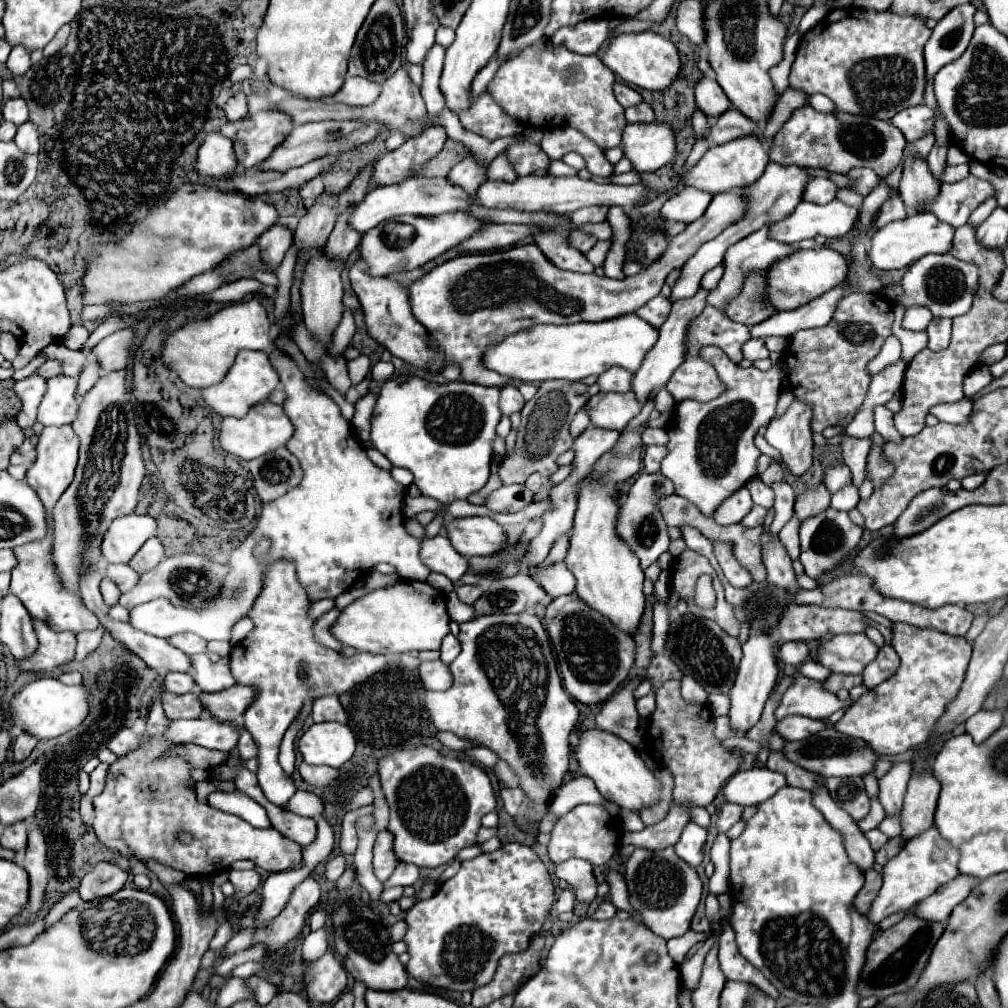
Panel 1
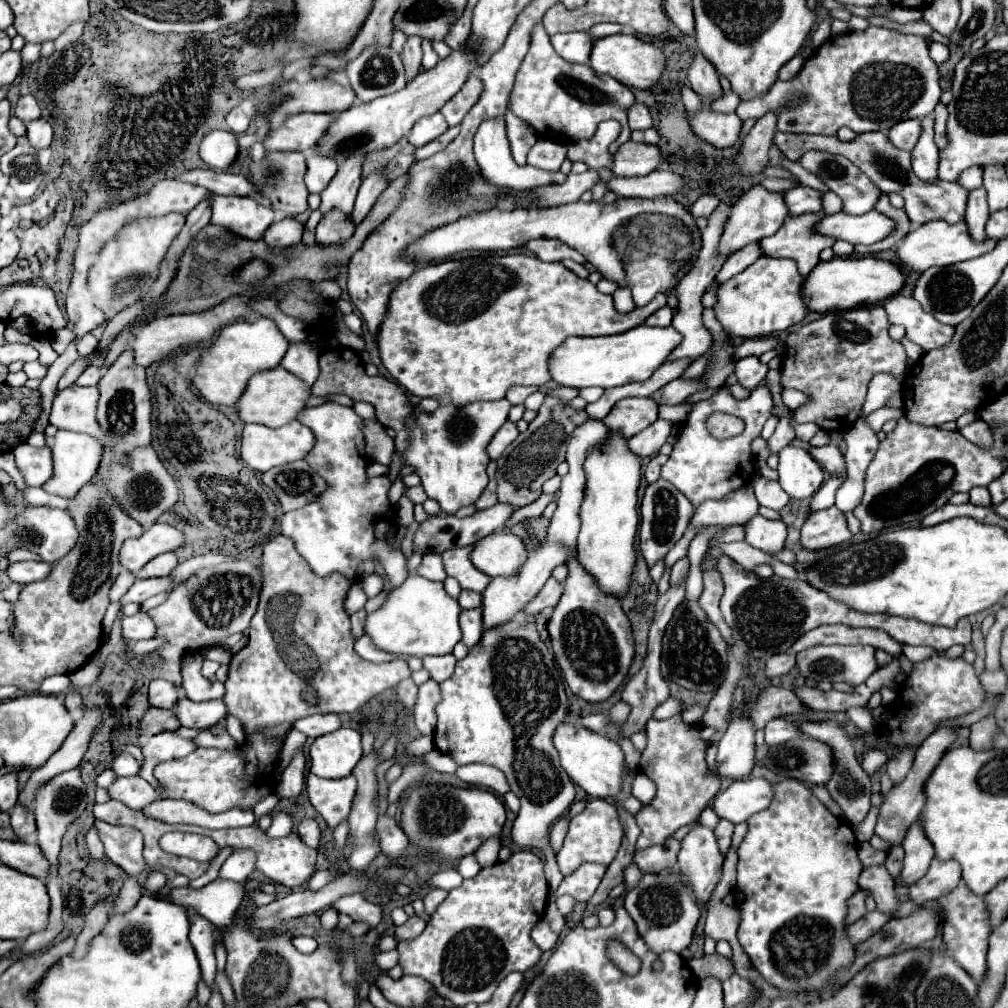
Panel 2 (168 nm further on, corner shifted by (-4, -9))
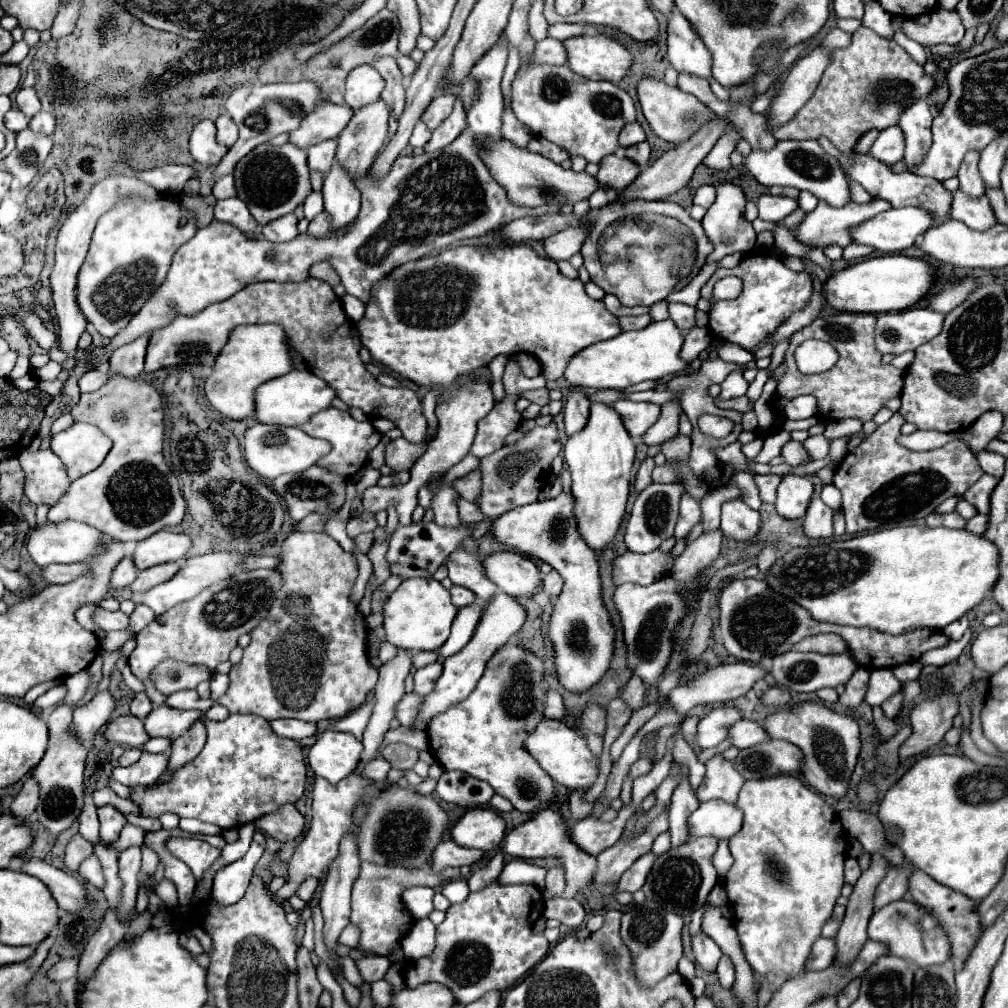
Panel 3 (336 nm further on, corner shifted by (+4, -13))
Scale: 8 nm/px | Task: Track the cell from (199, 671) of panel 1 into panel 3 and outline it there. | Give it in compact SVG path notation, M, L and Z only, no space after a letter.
M180 690L180 692L174 692L172 696L166 698L166 704L172 706L172 708L178 708L178 710L200 710L200 712L206 712L214 700L212 698L200 698L196 690Z

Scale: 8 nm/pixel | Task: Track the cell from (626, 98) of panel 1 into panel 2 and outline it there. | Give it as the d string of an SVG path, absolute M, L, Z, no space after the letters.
M634 104L628 110L628 120L630 120L630 130L652 128L652 118L650 118L650 112L644 104Z

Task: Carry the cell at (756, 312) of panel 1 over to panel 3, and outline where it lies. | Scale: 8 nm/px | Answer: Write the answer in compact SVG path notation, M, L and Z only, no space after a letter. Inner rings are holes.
M748 254L736 268L718 268L712 278L702 286L702 298L712 300L712 306L708 310L708 328L714 338L726 340L732 344L738 344L746 350L768 338L780 324L784 324L794 312L802 310L810 296L812 296L812 278L808 272L792 272L784 266L782 260L764 256L764 254ZM736 276L742 280L742 292L734 300L714 302L712 300L712 288L720 278Z

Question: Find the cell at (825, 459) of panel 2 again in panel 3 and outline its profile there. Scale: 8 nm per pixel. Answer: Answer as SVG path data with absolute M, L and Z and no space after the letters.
M790 440L790 442L784 446L782 456L784 456L786 464L790 464L790 466L802 466L802 464L812 462L812 458L810 458L810 454L804 450L804 446L802 446L800 442L794 442L794 440Z

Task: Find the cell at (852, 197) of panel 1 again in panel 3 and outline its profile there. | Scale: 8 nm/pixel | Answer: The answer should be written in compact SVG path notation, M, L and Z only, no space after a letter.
M800 192L800 196L798 196L798 204L804 212L812 212L818 206L818 202L820 200L816 200L816 196L812 196L810 192Z

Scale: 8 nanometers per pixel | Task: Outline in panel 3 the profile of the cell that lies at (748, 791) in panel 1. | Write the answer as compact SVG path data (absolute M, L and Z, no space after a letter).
M708 800L698 806L690 816L690 834L698 836L716 836L718 840L734 836L742 826L742 812L736 804L724 800Z

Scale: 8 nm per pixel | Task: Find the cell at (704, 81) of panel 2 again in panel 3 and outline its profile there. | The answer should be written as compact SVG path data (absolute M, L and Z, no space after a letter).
M678 10L668 16L668 58L678 74L692 74L706 80L712 76L710 52Z

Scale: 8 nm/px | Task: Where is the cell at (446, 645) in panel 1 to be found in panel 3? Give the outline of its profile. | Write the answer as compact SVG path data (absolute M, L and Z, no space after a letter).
M432 662L432 664L418 668L416 674L414 674L414 692L422 694L422 696L430 694L432 688L436 686L436 680L440 678L440 672L442 672L440 662Z

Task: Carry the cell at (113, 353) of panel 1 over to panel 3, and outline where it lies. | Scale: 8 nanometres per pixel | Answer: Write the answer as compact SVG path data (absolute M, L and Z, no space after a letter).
M316 278L302 282L256 282L236 292L228 300L210 304L194 316L176 316L168 326L152 332L144 372L178 364L212 366L234 326L260 322L280 324L296 350L304 356L310 372L328 382L342 402L364 410L366 416L388 418L412 444L426 440L426 420L422 416L418 396L408 388L388 388L376 382L358 356L360 342L350 340L348 336L352 322L346 318L340 298L326 282Z

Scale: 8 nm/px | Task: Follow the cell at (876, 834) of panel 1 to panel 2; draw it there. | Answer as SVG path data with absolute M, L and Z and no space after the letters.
M862 842L860 848L858 848L858 858L860 858L864 868L870 868L870 866L876 866L876 864L884 864L886 852L884 850L874 850L870 846L870 842Z

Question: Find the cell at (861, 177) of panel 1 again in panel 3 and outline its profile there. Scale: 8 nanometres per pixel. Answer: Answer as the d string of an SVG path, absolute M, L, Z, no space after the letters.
M786 140L778 142L772 150L752 150L746 158L746 168L764 186L794 186L808 190L834 208L842 208L850 202L850 186L838 160L822 150L816 140Z

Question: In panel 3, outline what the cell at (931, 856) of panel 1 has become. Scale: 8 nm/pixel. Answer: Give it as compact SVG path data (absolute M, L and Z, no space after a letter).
M818 938L816 944L812 946L808 970L828 968L832 964L832 960L836 960L836 952L838 950L836 950L836 940L834 938Z

